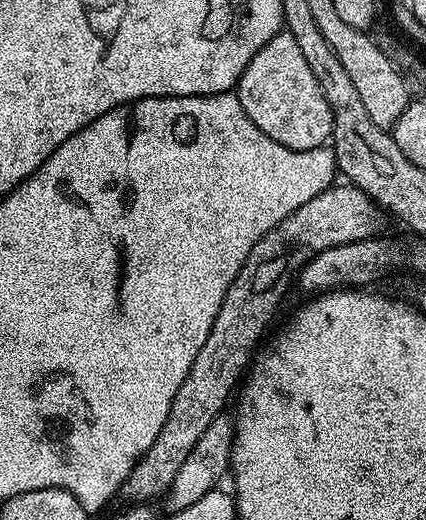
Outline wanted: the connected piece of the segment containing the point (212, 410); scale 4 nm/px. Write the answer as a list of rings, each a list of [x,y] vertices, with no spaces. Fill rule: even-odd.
[[[348,182],[334,183],[332,188],[323,190],[319,194],[315,194],[311,198],[311,202],[303,202],[303,206],[299,206],[299,210],[295,210],[287,218],[283,218],[283,222],[279,222],[279,226],[275,226],[267,234],[263,234],[263,238],[259,238],[259,242],[255,242],[255,246],[251,250],[251,254],[247,254],[247,262],[243,262],[243,266],[239,270],[239,274],[235,274],[235,282],[231,282],[231,286],[227,290],[227,294],[223,298],[223,306],[219,306],[219,314],[215,314],[215,326],[211,326],[211,334],[207,334],[207,342],[203,342],[203,347],[199,349],[199,354],[195,358],[195,362],[191,362],[191,370],[187,374],[187,378],[183,378],[183,386],[179,386],[179,394],[175,394],[175,398],[171,402],[171,410],[167,414],[167,422],[163,422],[163,430],[159,430],[159,438],[155,438],[155,442],[151,442],[151,446],[145,455],[137,461],[136,466],[131,470],[129,477],[125,479],[125,484],[120,490],[122,497],[129,502],[153,502],[168,492],[171,482],[175,482],[175,474],[179,474],[180,468],[183,467],[183,461],[187,458],[187,454],[191,454],[191,450],[195,447],[195,442],[199,442],[199,437],[207,430],[207,426],[211,426],[211,422],[215,422],[215,418],[222,415],[226,411],[225,403],[234,395],[235,389],[238,387],[239,381],[246,375],[247,369],[251,364],[251,352],[249,356],[249,348],[256,349],[257,343],[261,340],[261,335],[265,332],[265,327],[273,320],[273,315],[277,312],[277,307],[281,304],[281,299],[285,296],[289,284],[294,283],[295,277],[301,271],[301,267],[311,258],[315,258],[315,254],[319,254],[323,250],[331,250],[331,246],[343,246],[350,244],[356,240],[367,240],[378,235],[377,227],[381,224],[382,209],[378,208],[375,201],[367,195],[363,190],[359,190],[355,185]]]

